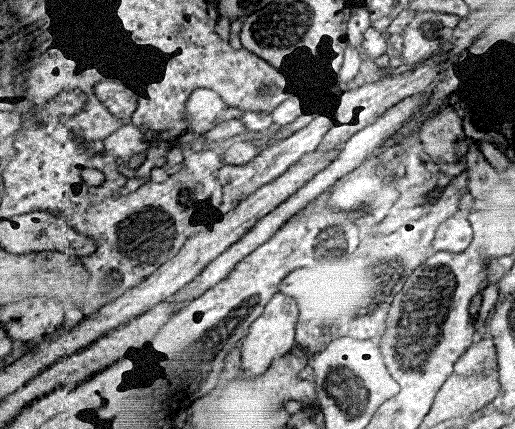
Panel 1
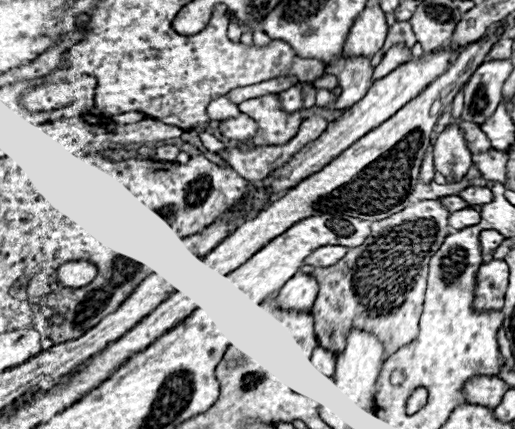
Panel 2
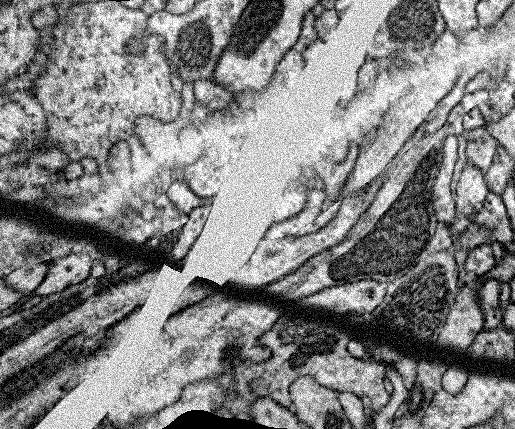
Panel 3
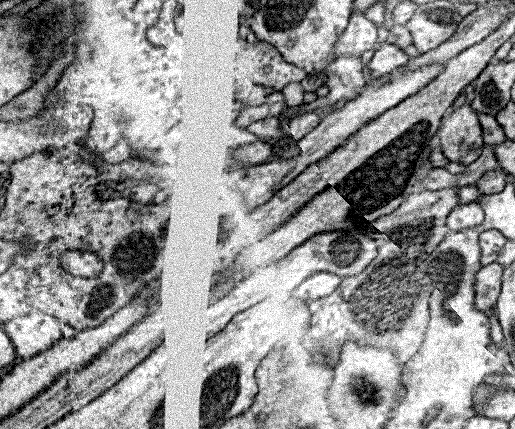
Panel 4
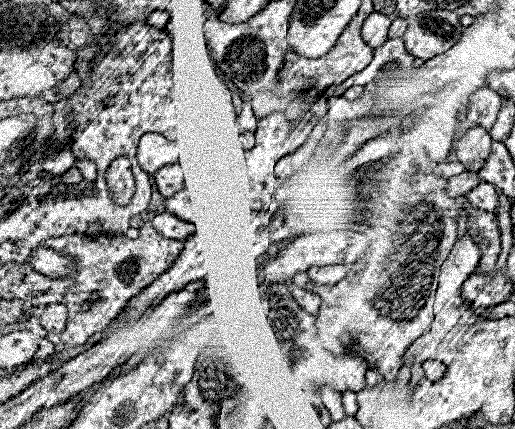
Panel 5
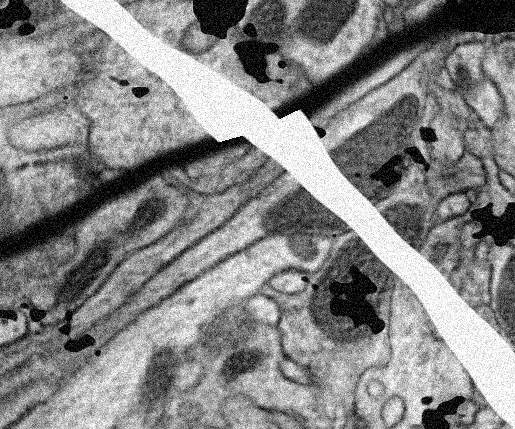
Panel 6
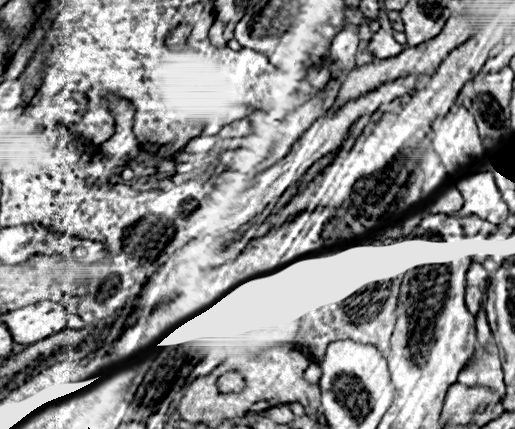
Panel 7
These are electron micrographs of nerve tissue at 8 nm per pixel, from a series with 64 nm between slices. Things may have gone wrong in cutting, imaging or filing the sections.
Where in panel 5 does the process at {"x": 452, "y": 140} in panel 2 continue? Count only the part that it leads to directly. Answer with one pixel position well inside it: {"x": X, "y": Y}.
{"x": 474, "y": 149}

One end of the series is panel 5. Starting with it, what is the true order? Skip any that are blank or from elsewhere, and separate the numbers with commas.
5, 3, 6, 2, 4, 7, 1

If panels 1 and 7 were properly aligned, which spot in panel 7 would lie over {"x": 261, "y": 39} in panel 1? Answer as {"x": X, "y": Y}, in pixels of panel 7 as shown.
{"x": 255, "y": 31}

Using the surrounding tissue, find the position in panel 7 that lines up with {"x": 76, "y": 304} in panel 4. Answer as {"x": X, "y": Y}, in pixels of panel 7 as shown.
{"x": 86, "y": 294}

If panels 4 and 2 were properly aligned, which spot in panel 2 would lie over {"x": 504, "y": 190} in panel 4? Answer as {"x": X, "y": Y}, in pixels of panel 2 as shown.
{"x": 498, "y": 200}

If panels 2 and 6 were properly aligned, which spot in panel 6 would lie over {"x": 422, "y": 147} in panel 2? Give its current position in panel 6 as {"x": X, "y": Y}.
{"x": 416, "y": 119}

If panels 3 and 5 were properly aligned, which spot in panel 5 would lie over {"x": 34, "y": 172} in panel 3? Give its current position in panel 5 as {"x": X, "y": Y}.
{"x": 38, "y": 173}

